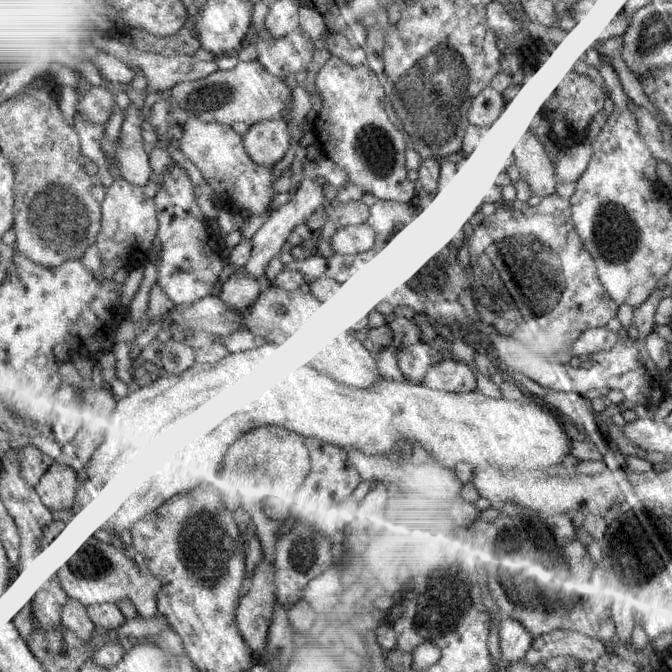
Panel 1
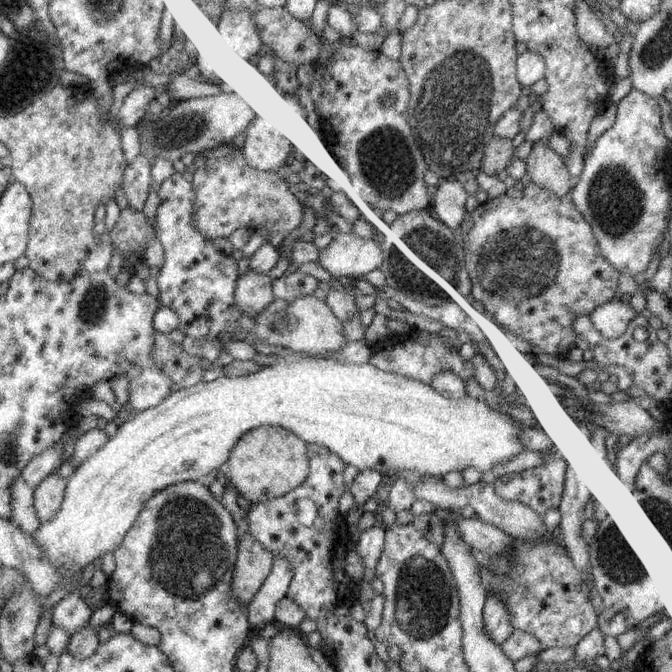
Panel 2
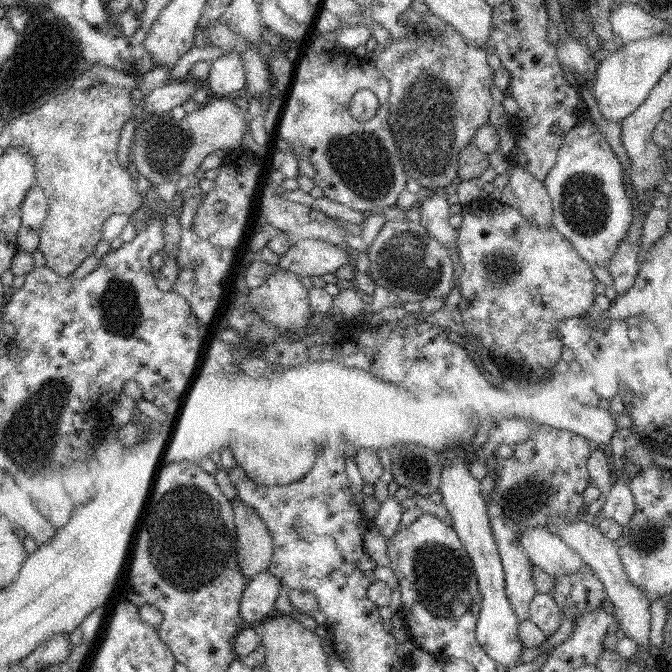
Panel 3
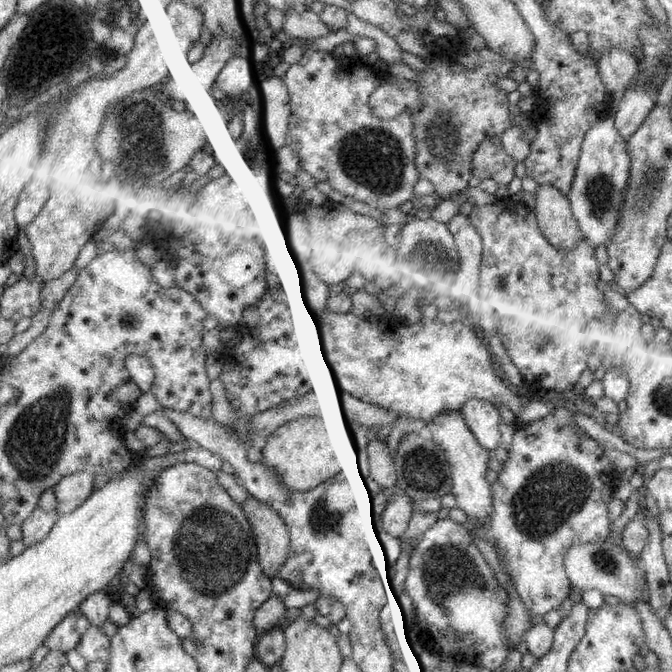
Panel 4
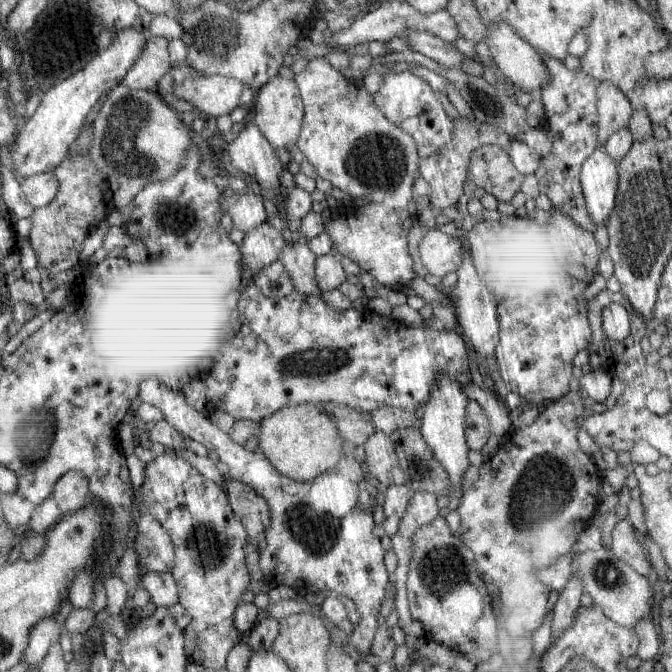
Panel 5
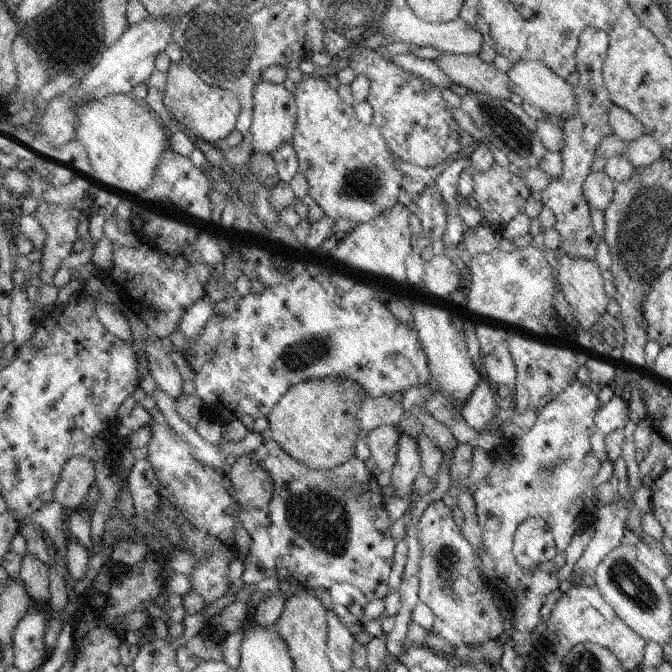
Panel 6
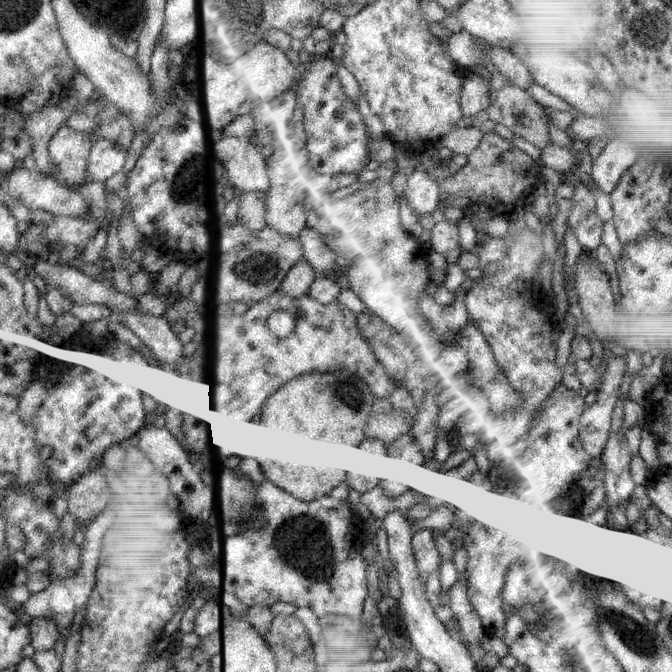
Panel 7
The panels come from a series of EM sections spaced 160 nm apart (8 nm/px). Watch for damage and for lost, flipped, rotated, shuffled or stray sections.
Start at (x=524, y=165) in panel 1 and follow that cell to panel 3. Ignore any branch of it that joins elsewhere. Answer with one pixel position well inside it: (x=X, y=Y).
(x=532, y=201)

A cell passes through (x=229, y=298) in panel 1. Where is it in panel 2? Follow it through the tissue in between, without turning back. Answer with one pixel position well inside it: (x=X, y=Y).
(x=253, y=294)

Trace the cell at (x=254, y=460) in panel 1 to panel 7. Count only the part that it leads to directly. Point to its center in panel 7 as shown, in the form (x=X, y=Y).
(x=316, y=423)

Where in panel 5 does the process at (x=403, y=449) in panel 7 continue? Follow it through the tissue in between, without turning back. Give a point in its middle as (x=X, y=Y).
(x=396, y=497)

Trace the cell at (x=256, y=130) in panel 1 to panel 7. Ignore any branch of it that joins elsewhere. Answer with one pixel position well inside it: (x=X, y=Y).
(x=267, y=72)

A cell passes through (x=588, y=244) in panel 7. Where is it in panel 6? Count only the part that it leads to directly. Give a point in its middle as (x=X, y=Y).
(x=583, y=132)

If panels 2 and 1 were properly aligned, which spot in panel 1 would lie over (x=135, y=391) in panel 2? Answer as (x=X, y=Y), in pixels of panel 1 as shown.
(x=131, y=371)

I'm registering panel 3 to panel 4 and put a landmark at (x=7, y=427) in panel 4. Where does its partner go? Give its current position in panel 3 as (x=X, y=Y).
(x=5, y=425)

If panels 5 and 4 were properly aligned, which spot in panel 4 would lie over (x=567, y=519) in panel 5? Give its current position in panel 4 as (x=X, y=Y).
(x=583, y=516)

